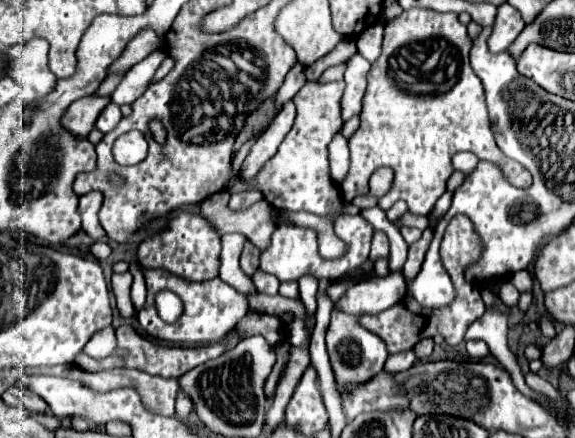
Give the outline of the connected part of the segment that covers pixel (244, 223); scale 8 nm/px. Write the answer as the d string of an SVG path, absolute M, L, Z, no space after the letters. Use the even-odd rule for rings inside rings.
M219 191L207 197L201 203L201 217L209 221L209 225L215 227L219 235L225 233L243 233L251 239L255 247L261 251L269 245L269 237L273 233L273 219L271 219L271 205L261 199L255 205L239 211L229 209L229 193Z

